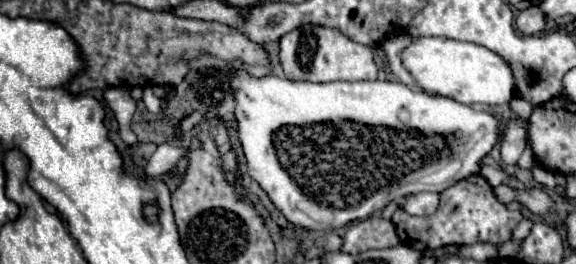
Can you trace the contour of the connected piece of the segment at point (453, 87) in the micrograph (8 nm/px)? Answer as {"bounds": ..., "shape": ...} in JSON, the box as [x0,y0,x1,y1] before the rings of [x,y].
{"bounds":[382,31,514,105],"shape":[[[396,31],[382,41],[382,49],[388,59],[390,71],[408,87],[420,87],[426,93],[450,97],[458,103],[472,105],[500,105],[514,99],[514,77],[512,69],[496,53],[456,39],[446,37],[412,37]]]}

